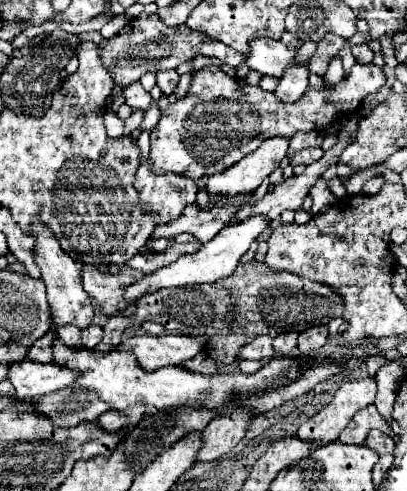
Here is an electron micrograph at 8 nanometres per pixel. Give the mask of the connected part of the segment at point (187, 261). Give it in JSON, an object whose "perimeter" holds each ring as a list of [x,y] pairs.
{"perimeter":[[[248,217],[246,221],[238,221],[238,225],[224,227],[212,241],[202,243],[202,249],[198,249],[196,253],[184,255],[178,261],[174,261],[174,263],[170,263],[170,265],[150,273],[150,275],[146,275],[138,283],[126,287],[124,297],[134,301],[134,299],[140,299],[142,295],[158,291],[162,287],[184,287],[184,285],[198,285],[198,283],[202,285],[202,283],[214,283],[218,279],[228,277],[230,273],[234,273],[234,269],[238,267],[240,257],[250,249],[252,241],[256,241],[270,223],[272,221],[268,217]]]}

